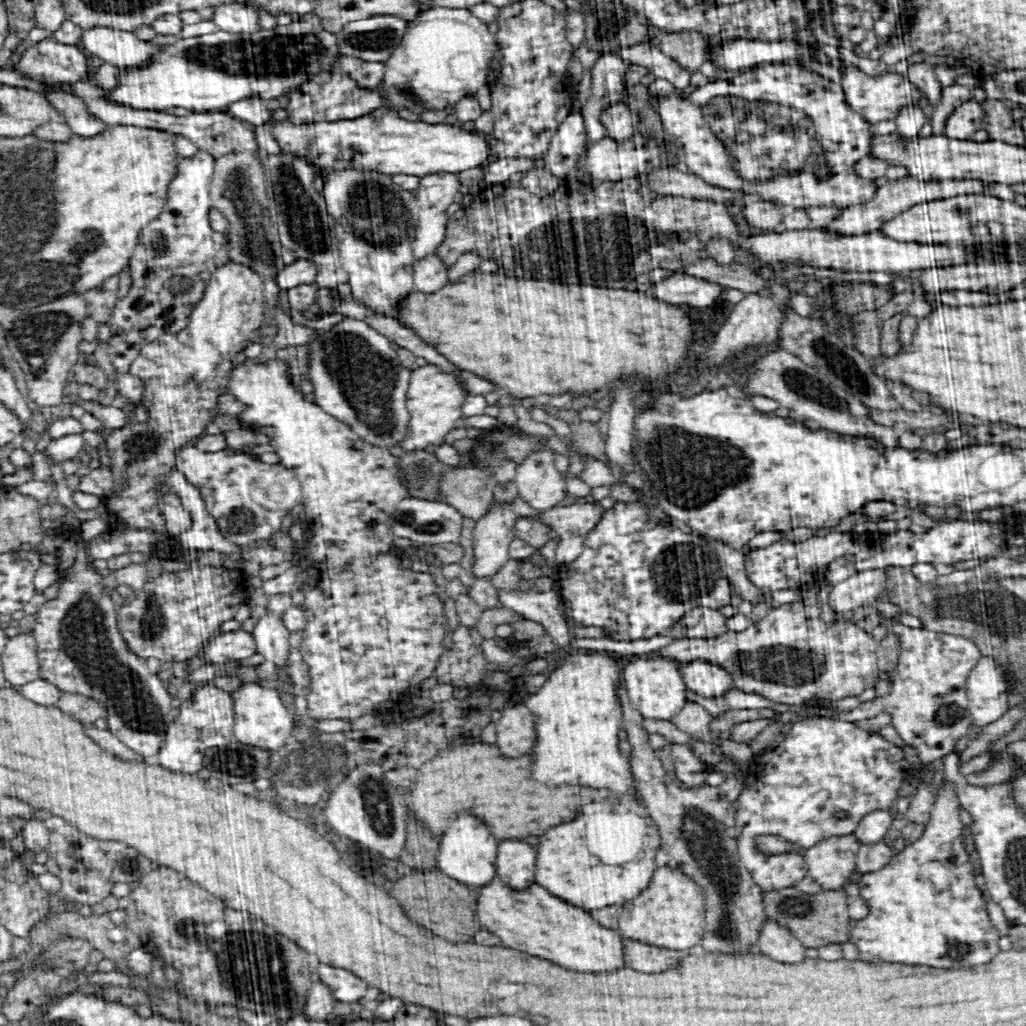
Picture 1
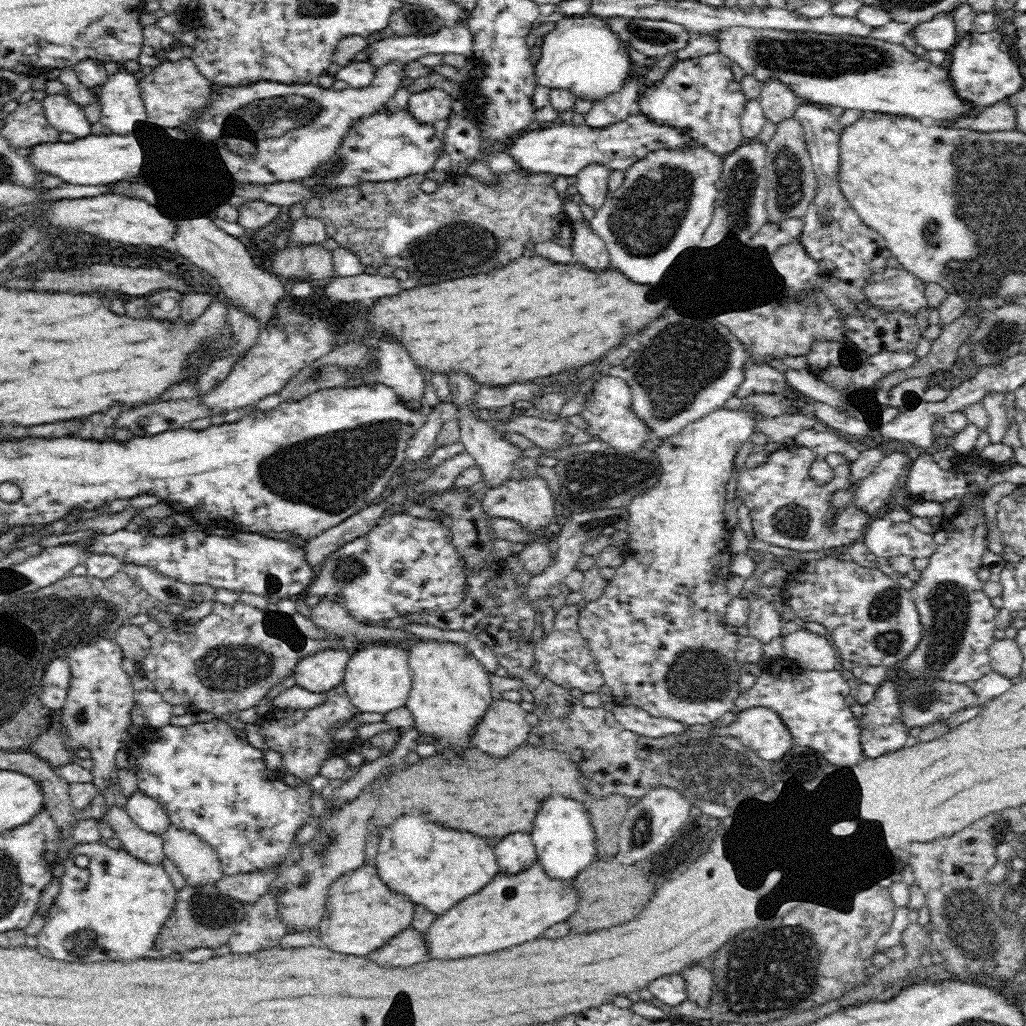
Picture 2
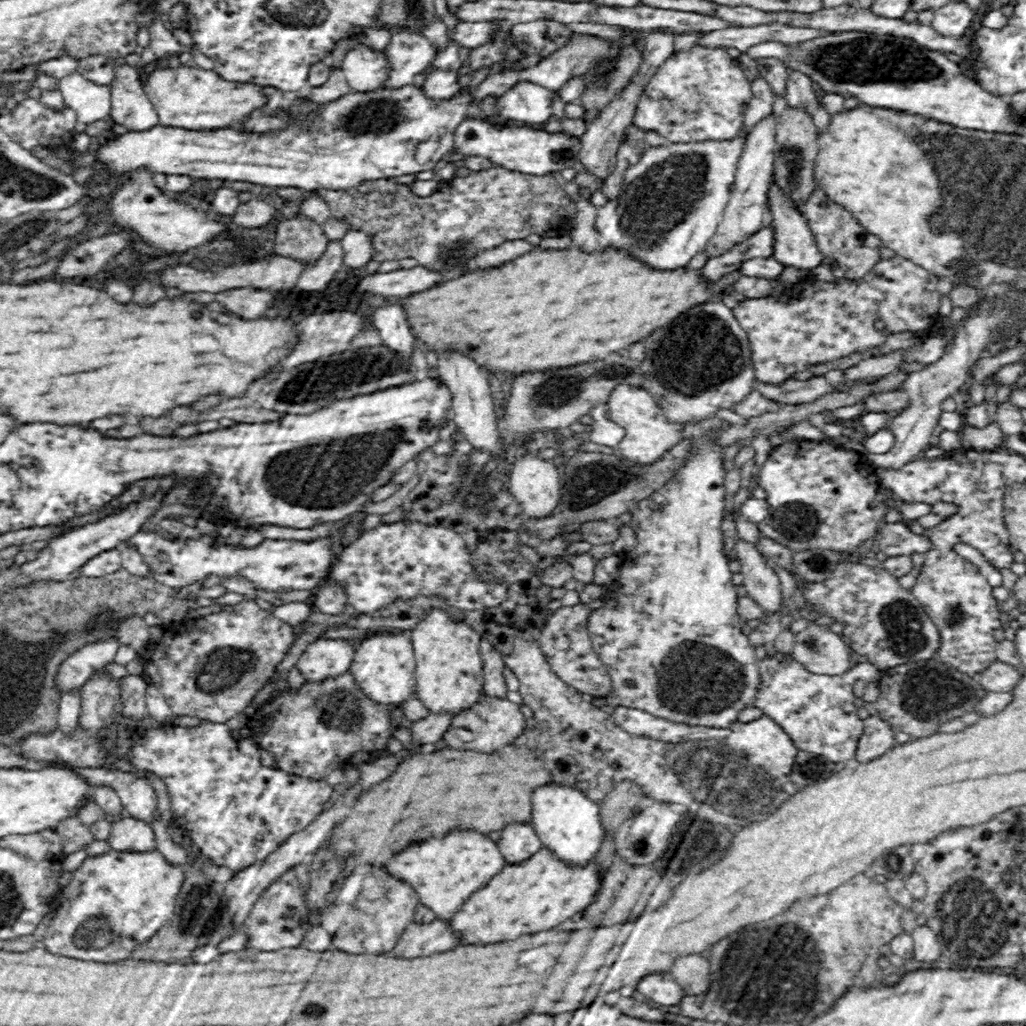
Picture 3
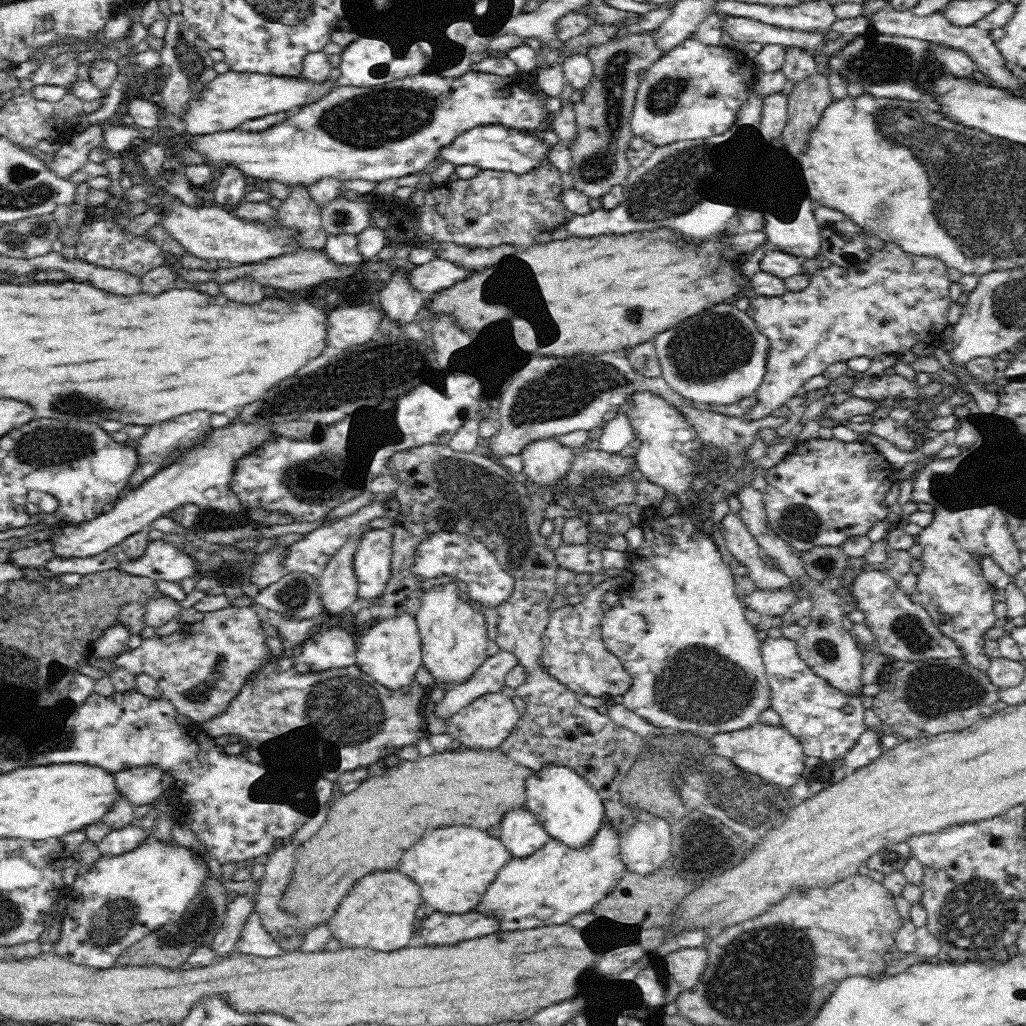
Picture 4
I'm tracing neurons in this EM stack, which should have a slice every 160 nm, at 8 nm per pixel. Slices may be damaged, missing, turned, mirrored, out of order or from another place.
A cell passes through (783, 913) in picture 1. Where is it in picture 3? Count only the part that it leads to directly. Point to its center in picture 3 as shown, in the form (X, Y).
(203, 917)

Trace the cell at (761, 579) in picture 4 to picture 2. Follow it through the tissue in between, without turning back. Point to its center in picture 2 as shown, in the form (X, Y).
(764, 623)

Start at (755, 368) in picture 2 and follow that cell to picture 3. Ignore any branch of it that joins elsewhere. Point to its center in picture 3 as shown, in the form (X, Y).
(794, 392)

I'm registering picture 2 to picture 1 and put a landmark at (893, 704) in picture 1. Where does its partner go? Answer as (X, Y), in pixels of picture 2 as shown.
(132, 704)

